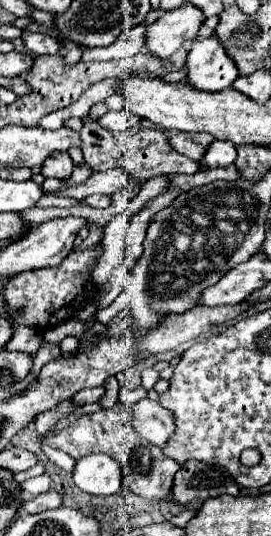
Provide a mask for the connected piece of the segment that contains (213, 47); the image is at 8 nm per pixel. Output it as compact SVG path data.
M217 37L195 39L187 55L187 81L201 91L223 91L231 87L239 71Z

